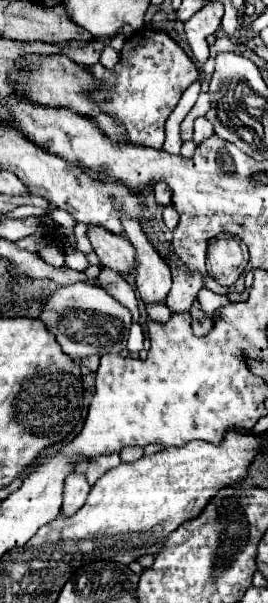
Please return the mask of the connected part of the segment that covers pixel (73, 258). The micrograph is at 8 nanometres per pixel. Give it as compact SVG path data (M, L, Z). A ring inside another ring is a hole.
M68 247L65 251L65 265L78 272L90 266L87 257L77 248Z

